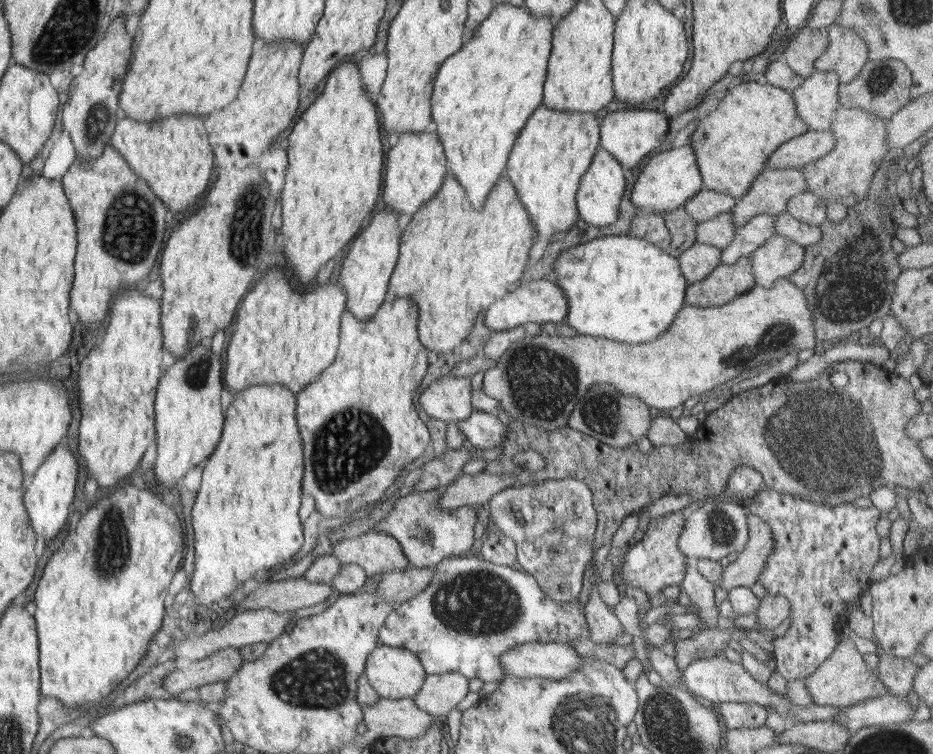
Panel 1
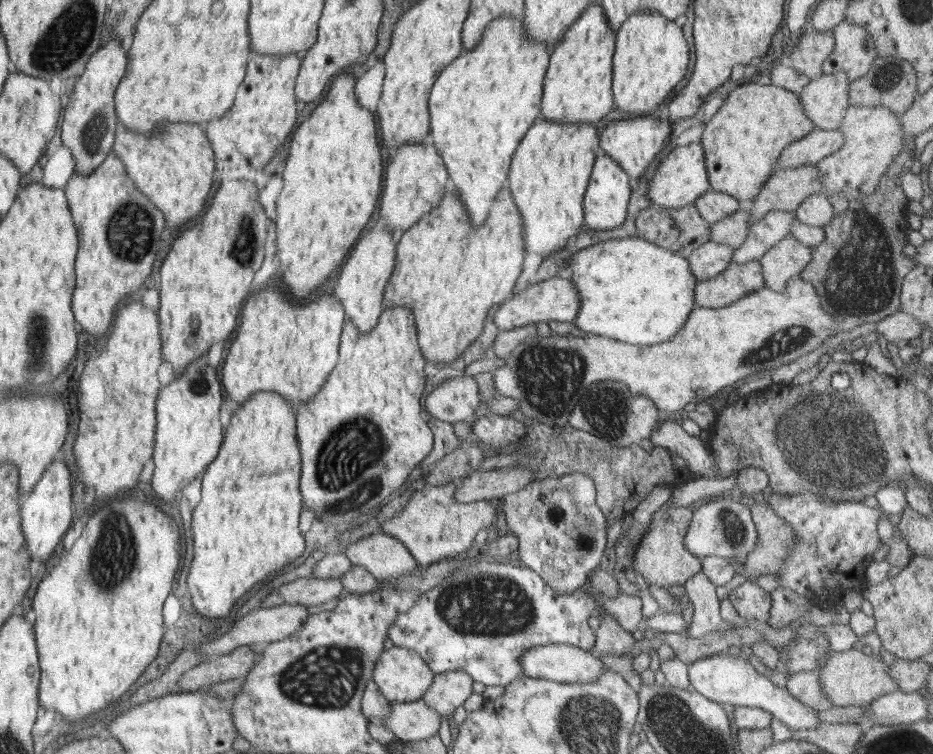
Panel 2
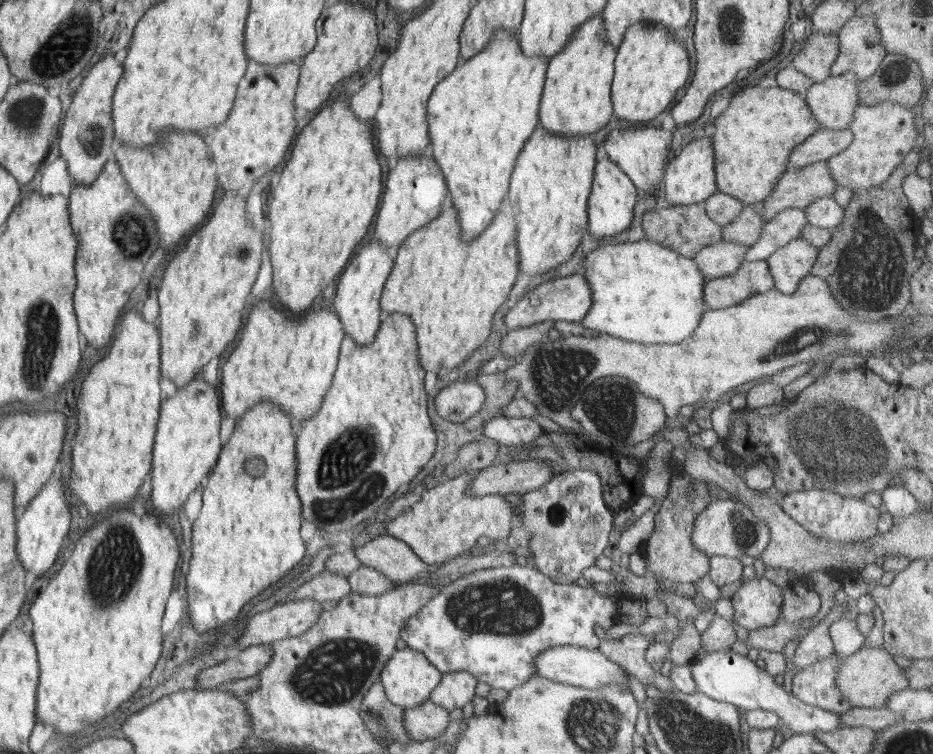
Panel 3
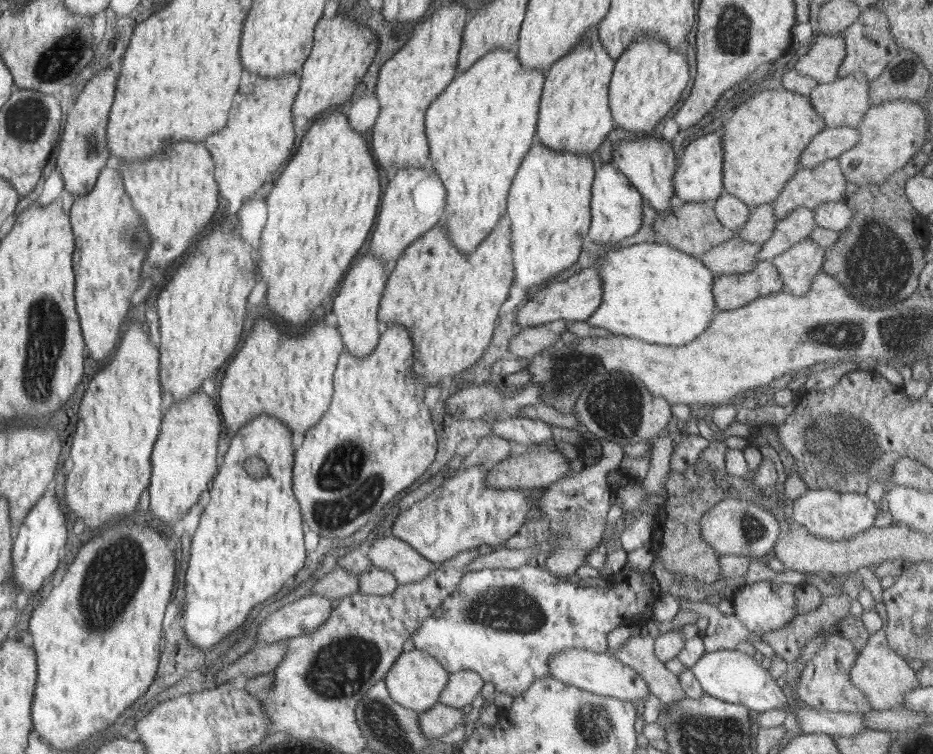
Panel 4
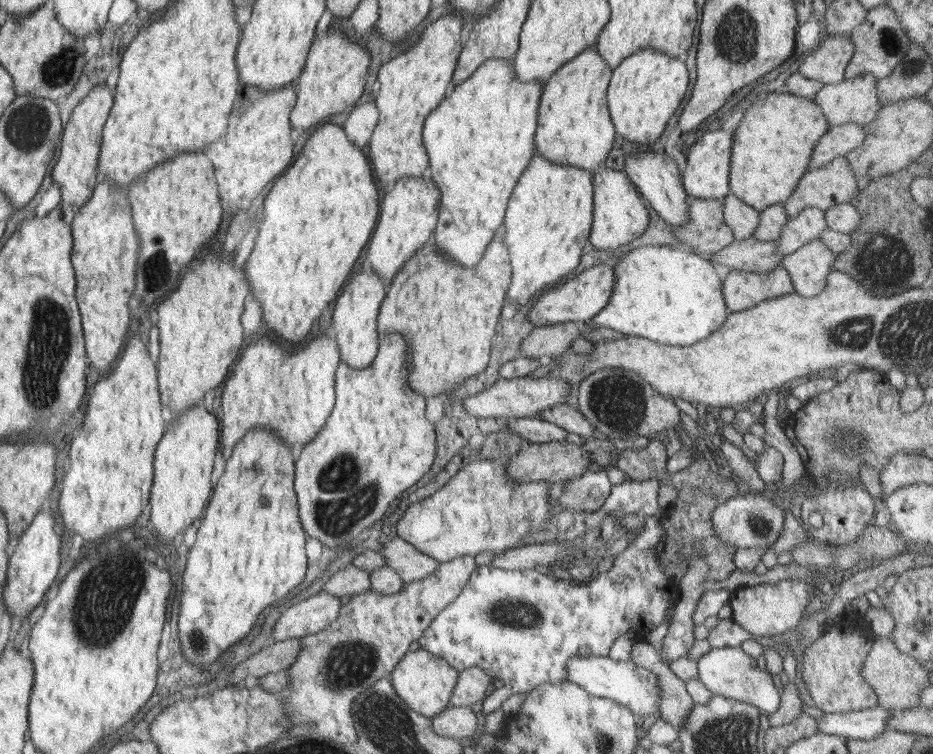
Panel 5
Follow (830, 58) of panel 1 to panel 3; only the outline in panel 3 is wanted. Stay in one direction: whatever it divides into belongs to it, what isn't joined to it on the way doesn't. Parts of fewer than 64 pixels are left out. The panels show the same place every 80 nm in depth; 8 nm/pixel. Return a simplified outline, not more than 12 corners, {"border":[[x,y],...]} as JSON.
{"border":[[870,15],[840,29],[832,75],[862,81],[888,52]]}

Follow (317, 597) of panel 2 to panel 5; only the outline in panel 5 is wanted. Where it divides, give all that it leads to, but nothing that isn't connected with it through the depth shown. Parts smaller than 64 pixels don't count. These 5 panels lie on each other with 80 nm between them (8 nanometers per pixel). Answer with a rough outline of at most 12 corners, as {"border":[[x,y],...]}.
{"border":[[354,564],[330,577],[322,591],[337,597],[366,593],[370,573]]}

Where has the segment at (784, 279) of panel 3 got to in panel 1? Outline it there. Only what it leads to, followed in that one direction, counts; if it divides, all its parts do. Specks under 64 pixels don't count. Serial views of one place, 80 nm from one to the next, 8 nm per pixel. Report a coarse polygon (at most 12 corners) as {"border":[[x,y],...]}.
{"border":[[774,235],[750,257],[755,284],[770,288],[802,267],[804,249]]}

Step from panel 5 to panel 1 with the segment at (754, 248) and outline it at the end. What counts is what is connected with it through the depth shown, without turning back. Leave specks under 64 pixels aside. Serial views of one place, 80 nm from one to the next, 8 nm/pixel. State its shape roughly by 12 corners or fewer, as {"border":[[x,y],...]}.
{"border":[[695,243],[678,262],[687,284],[721,265],[722,249]]}

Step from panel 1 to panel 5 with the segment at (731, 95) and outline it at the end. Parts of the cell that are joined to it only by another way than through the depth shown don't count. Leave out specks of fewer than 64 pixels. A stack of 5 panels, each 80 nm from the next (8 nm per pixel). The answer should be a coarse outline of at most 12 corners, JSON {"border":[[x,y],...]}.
{"border":[[764,90],[733,134],[731,193],[788,200],[830,127],[818,103]]}

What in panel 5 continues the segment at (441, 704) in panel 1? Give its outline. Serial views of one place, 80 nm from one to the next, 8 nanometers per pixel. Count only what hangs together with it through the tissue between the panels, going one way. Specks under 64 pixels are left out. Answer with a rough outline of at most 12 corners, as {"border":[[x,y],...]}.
{"border":[[480,667],[460,671],[450,705],[484,701],[491,676]]}

